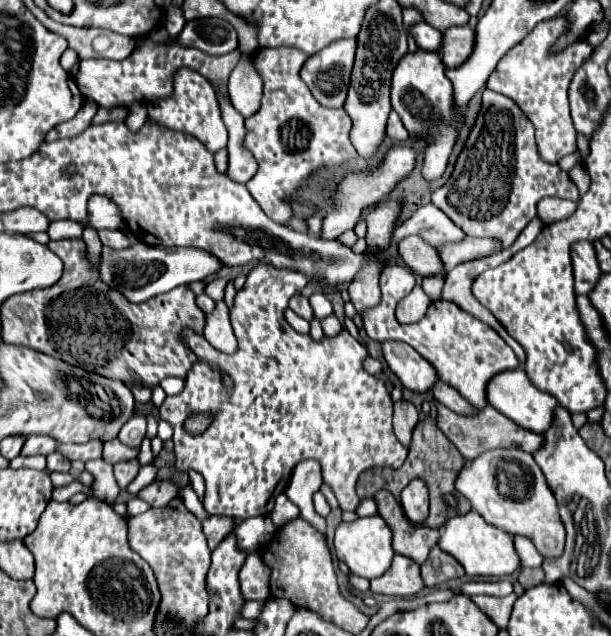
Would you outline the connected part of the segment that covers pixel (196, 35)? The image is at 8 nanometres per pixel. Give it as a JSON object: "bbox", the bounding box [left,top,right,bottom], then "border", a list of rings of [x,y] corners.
{"bbox":[176,18,238,56],"border":[[[222,18],[190,20],[176,38],[184,48],[198,48],[212,56],[224,56],[238,48],[238,36],[230,22]]]}

